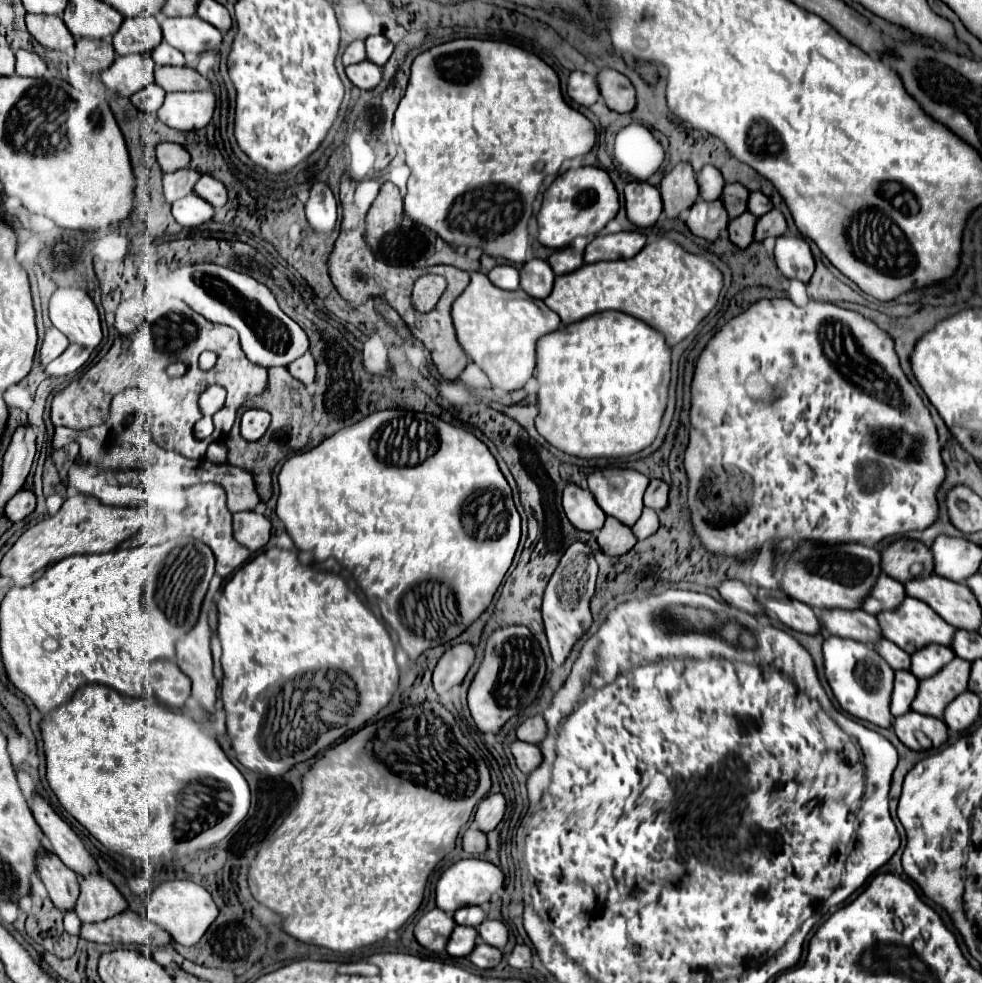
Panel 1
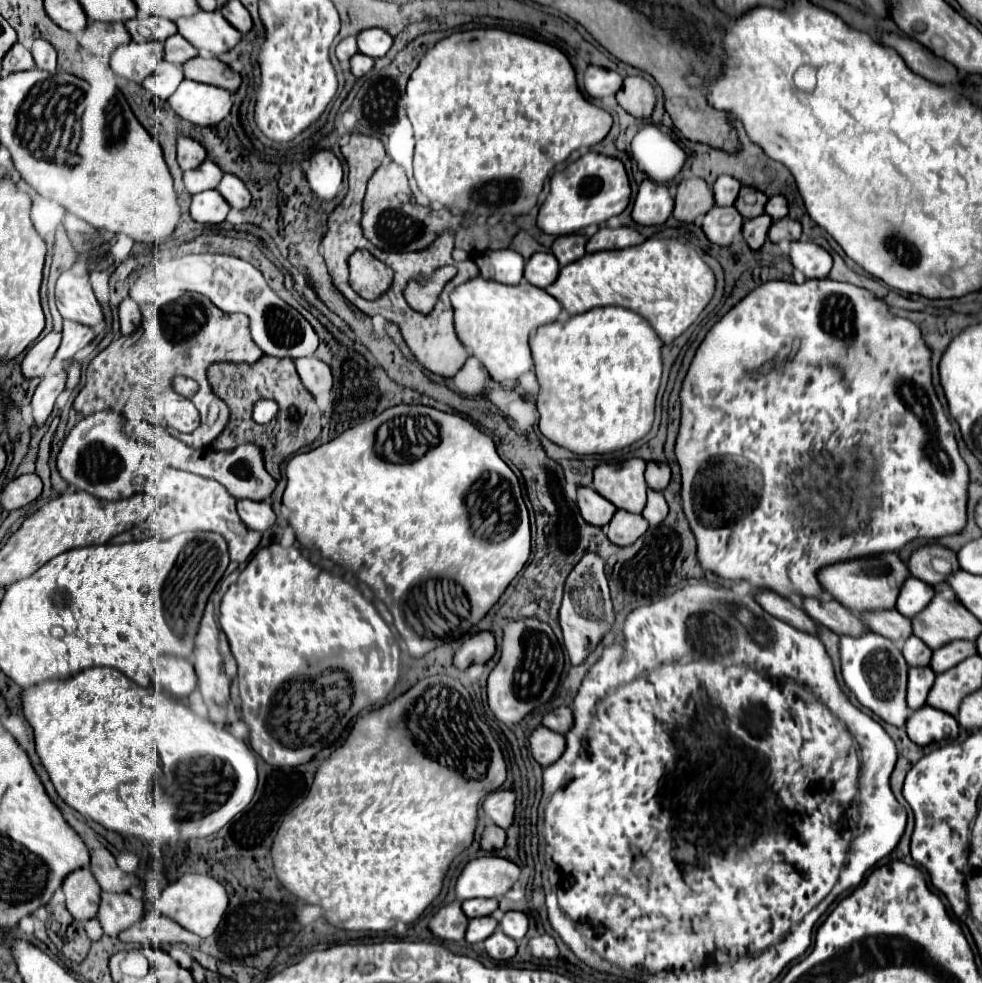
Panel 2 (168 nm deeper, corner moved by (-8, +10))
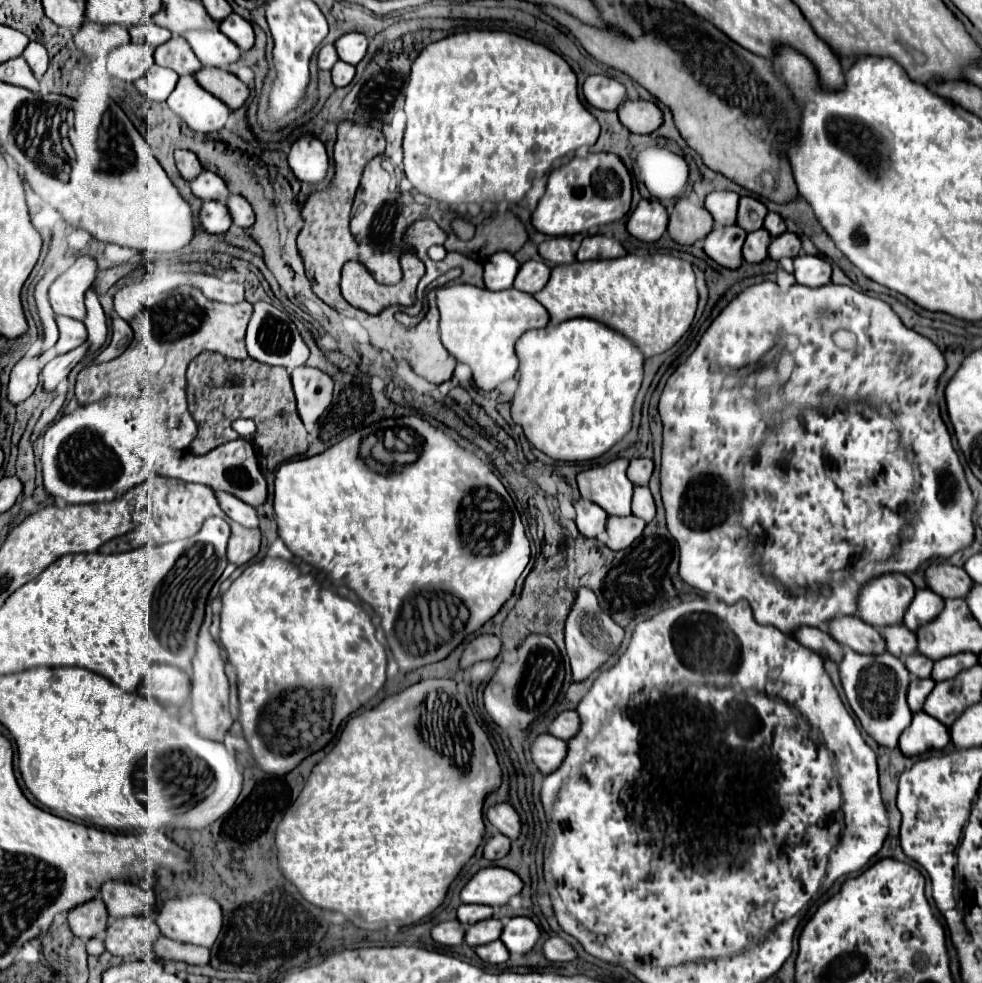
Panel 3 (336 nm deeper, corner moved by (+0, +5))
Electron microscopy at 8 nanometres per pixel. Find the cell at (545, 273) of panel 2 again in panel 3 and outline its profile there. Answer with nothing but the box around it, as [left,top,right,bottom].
[515,260,551,294]

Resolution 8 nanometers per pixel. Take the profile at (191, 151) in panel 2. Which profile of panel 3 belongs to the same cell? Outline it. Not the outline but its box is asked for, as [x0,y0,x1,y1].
[175,150,203,182]

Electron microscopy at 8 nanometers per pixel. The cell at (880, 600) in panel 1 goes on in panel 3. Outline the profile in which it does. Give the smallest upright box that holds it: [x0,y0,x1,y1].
[903,588,943,632]

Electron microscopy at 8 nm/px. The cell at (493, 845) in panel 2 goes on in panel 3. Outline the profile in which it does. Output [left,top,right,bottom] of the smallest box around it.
[483,832,511,860]

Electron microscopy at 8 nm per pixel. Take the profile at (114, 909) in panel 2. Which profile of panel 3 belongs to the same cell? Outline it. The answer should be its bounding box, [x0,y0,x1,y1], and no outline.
[105,916,161,956]

